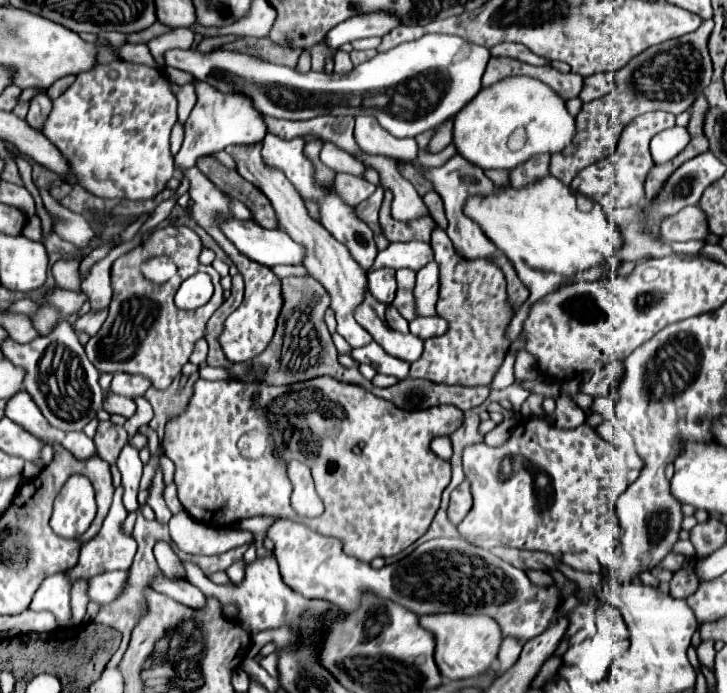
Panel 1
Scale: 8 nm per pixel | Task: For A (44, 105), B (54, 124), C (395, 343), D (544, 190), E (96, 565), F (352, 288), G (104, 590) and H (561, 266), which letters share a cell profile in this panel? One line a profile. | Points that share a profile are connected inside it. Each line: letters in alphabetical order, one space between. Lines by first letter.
A
B
C
D H
E
F
G

